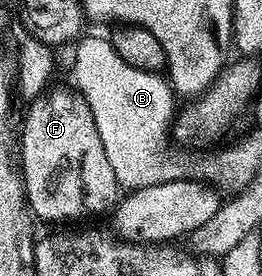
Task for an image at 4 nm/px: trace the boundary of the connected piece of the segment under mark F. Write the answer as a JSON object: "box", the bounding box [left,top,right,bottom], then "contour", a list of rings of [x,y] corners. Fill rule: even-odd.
{"box":[19,97,121,221],"contour":[[[82,97],[32,100],[19,133],[19,164],[28,208],[39,220],[69,221],[116,206],[121,191],[104,147],[105,139]]]}

